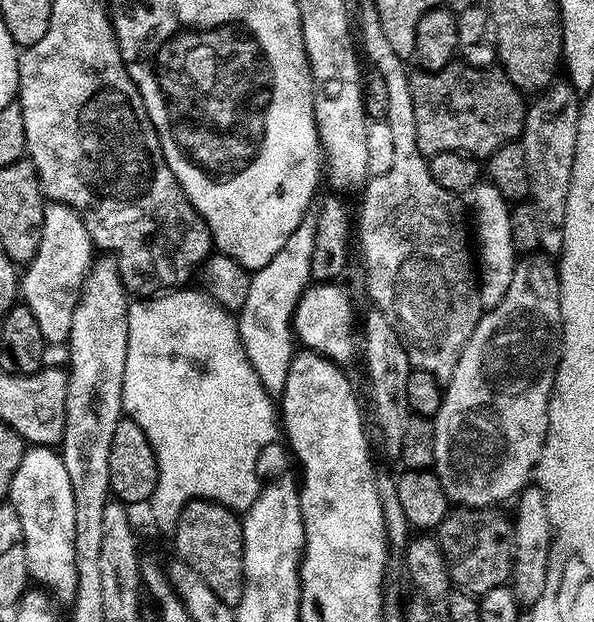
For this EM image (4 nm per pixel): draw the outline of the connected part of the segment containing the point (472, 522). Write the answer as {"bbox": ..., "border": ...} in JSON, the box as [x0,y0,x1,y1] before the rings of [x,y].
{"bbox":[438,507,514,594],"border":[[[453,507],[439,526],[438,539],[453,585],[473,594],[483,594],[494,590],[494,586],[509,583],[512,575],[514,524],[500,510]]]}

